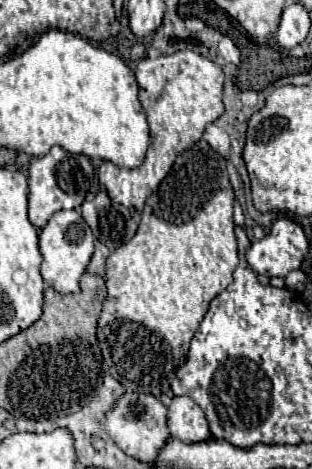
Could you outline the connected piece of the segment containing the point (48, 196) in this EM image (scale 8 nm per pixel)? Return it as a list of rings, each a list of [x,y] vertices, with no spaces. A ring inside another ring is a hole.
[[[54,146],[46,156],[32,158],[28,168],[28,216],[30,222],[42,230],[54,212],[64,208],[66,192],[58,186],[58,164],[68,158],[60,146]]]

